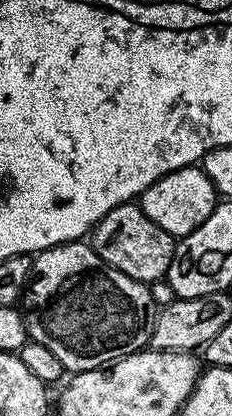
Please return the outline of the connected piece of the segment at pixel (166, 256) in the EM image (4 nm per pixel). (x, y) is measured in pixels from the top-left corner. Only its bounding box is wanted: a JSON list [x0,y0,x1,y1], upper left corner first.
[89,202,177,286]

